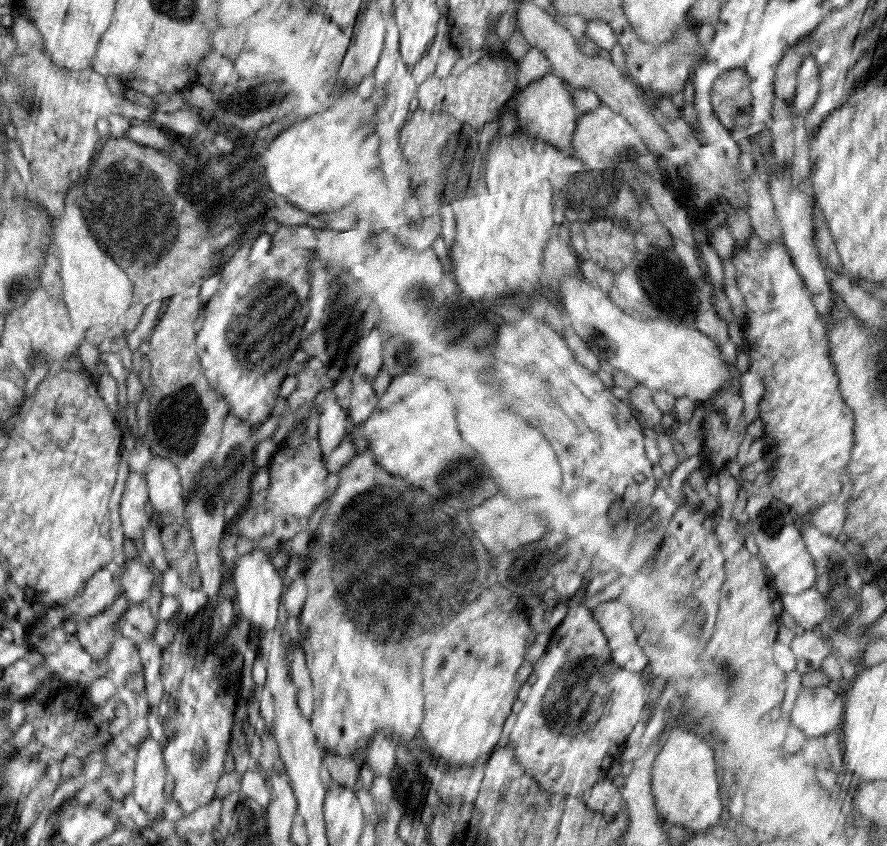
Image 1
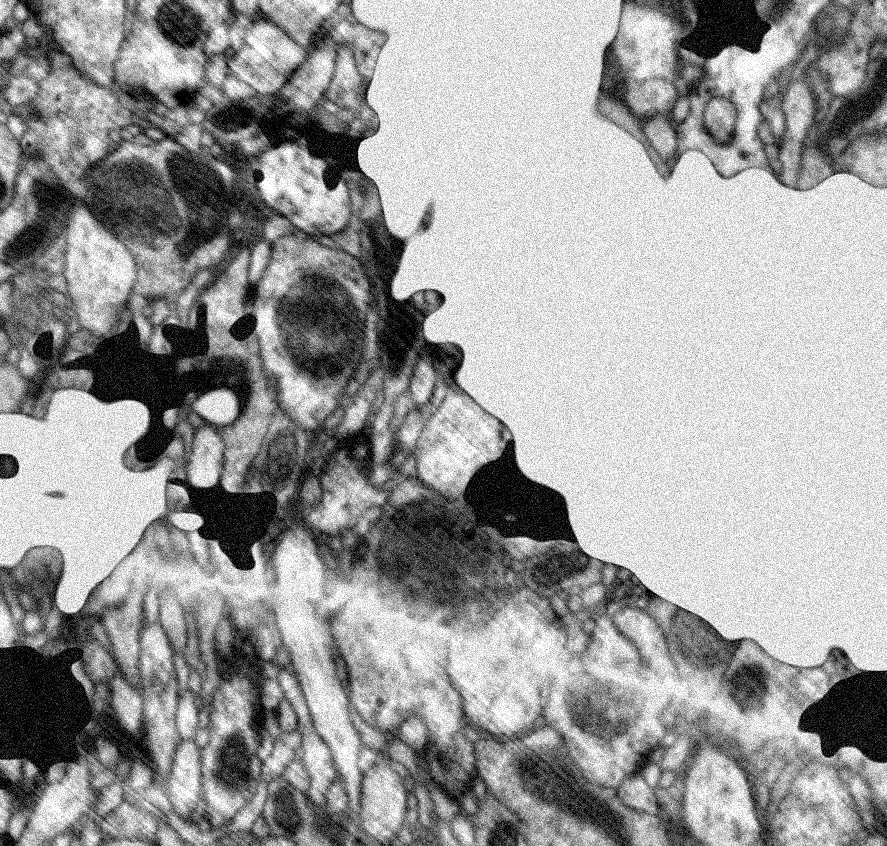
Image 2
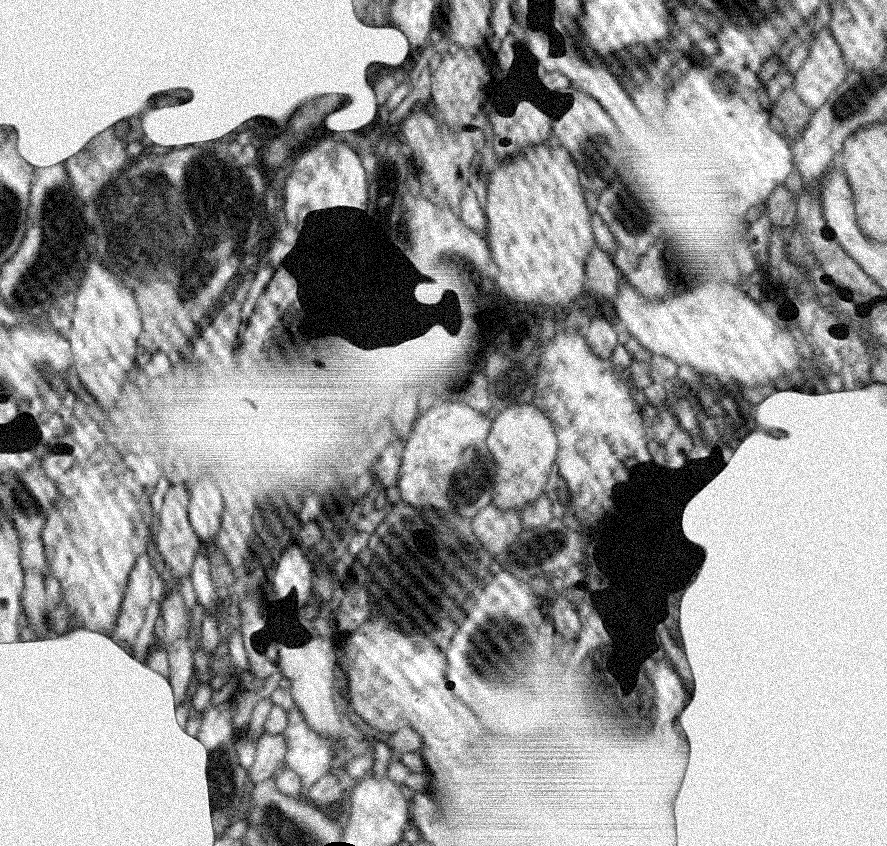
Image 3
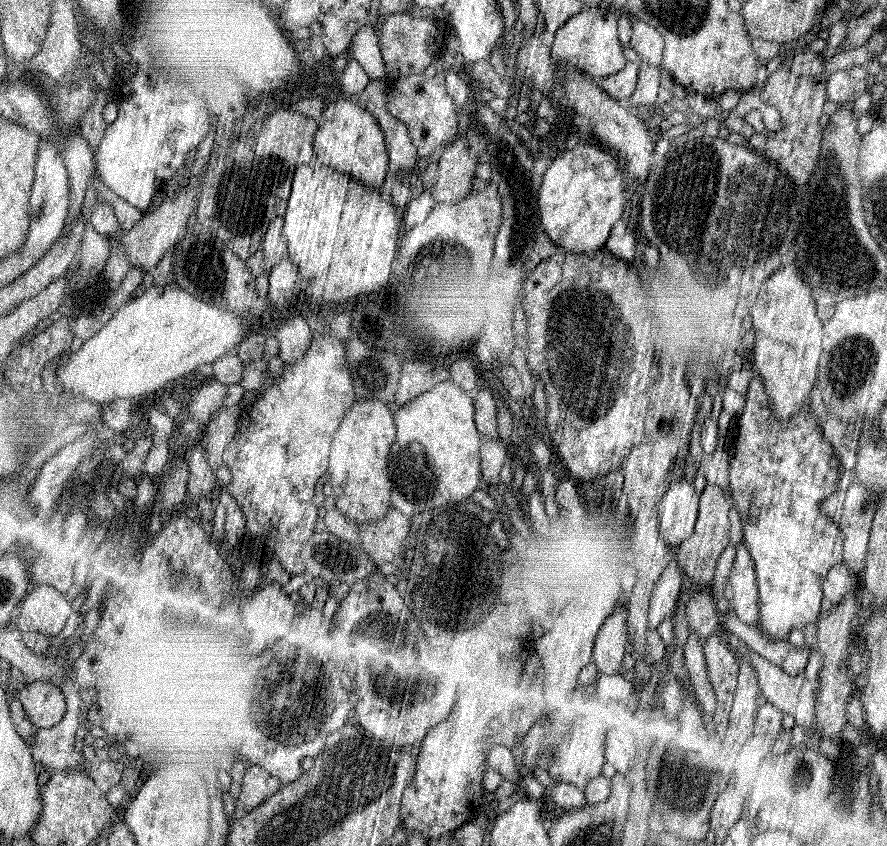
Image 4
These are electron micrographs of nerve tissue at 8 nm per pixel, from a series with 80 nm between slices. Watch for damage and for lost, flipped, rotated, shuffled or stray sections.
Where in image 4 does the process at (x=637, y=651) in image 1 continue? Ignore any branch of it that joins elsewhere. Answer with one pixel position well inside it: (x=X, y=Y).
(x=266, y=613)

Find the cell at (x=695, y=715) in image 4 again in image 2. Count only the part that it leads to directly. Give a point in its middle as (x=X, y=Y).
(x=184, y=788)

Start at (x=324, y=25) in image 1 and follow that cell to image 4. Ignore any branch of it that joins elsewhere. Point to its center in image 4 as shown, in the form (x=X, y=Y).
(x=589, y=40)

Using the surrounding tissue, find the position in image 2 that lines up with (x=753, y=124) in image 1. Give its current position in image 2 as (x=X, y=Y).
(x=741, y=146)

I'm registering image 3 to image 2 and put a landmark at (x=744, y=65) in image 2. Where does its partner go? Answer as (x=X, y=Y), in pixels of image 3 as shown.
(x=757, y=36)

